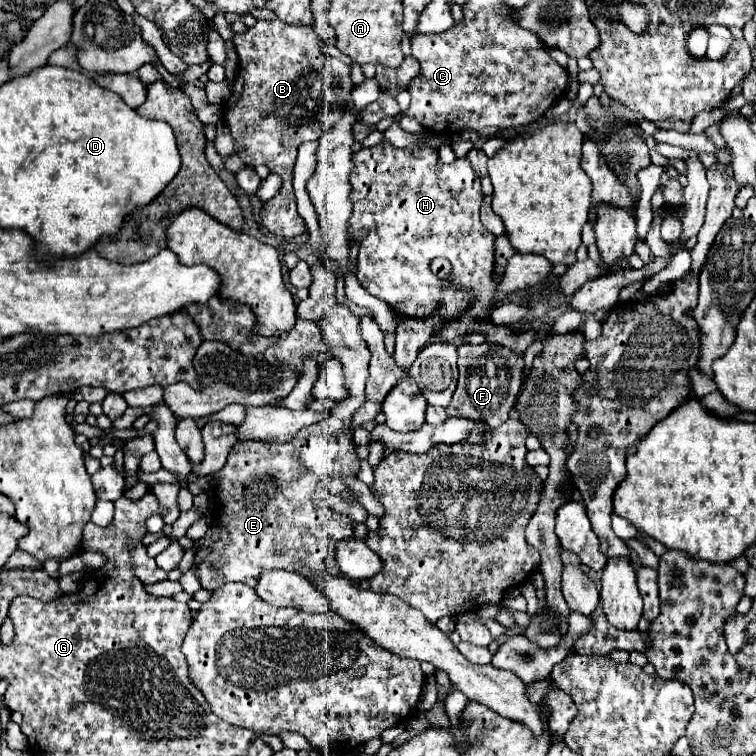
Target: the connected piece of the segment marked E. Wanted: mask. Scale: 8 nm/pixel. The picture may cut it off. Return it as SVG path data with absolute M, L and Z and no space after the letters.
M336 301L336 305L322 315L318 325L326 341L332 345L334 355L344 365L350 399L346 399L344 403L336 403L336 407L328 413L328 417L322 423L304 427L288 443L266 443L266 441L234 443L234 447L228 453L228 461L224 469L214 473L216 477L220 477L220 483L214 489L214 521L208 533L200 539L200 549L196 551L196 559L194 559L194 571L204 589L218 589L230 581L256 587L256 579L260 577L260 571L264 569L298 571L298 561L302 561L306 567L314 569L320 575L340 573L336 567L334 549L340 539L354 537L352 519L338 515L336 511L330 509L330 505L326 503L326 495L328 495L326 485L336 477L344 479L348 475L356 475L358 471L360 459L354 453L354 441L348 439L344 431L348 431L352 411L356 411L356 407L360 407L360 403L364 401L364 383L368 377L370 351L364 339L360 339L358 317L350 311L348 305Z

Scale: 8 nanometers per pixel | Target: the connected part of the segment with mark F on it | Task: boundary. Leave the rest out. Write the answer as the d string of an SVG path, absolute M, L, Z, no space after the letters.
M460 345L458 347L458 385L452 395L448 415L470 415L474 421L482 421L490 427L500 427L508 419L508 411L516 405L520 389L520 371L524 359L512 355L506 347L482 345Z

